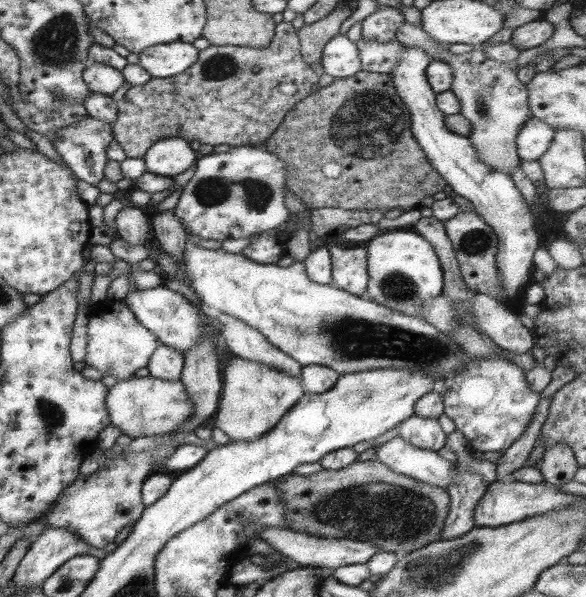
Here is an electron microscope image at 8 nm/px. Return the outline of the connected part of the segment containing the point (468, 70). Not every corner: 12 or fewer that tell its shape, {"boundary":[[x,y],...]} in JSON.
{"boundary":[[454,55],[450,91],[476,158],[511,174],[532,116],[516,60]]}

